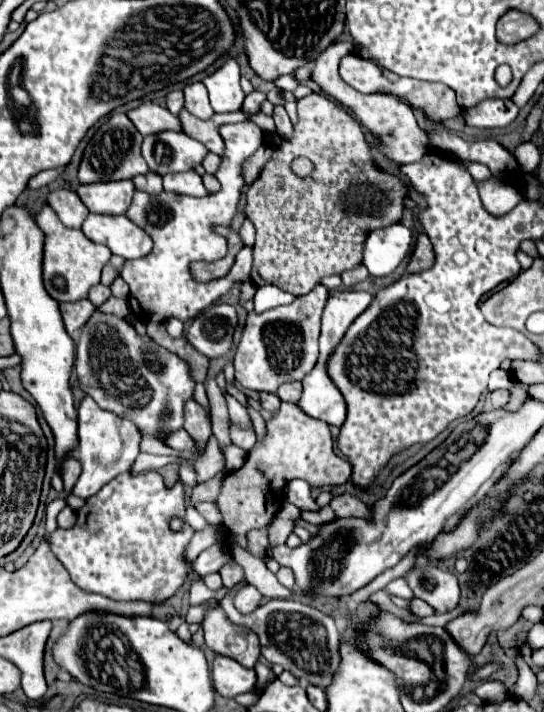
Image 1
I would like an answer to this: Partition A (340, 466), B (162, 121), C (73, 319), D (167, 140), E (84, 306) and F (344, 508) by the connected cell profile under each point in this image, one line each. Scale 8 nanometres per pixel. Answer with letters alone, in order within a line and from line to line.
A
B
C E
D
F

